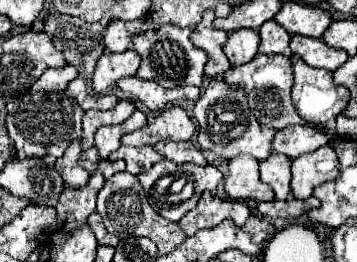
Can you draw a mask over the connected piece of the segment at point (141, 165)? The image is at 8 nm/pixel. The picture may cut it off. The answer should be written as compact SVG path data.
M121 146L109 158L113 158L113 160L123 158L127 162L127 172L131 172L131 174L139 174L139 172L151 168L155 162L163 160L163 156L153 146L141 146L141 148Z

